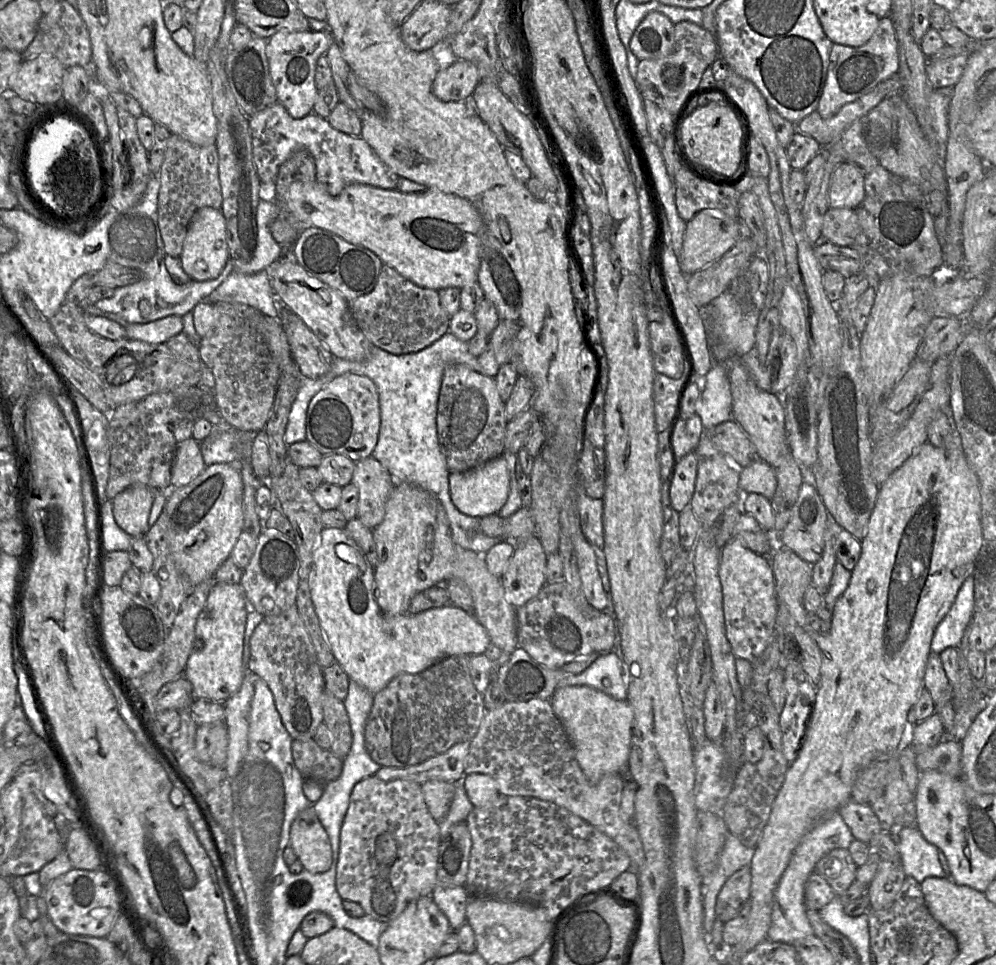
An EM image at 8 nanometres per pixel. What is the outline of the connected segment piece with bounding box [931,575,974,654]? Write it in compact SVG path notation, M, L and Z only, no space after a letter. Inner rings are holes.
M971 575L964 581L951 608L936 627L931 641L931 652L940 654L948 647L961 649L964 632L972 621L973 612L974 577Z

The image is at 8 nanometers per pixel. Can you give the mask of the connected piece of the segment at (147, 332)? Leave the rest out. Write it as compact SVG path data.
M178 315L166 316L145 324L128 323L125 326L126 338L151 344L166 343L182 330L182 316Z

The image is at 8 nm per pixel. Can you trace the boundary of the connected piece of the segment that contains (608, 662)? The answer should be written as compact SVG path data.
M614 651L599 656L579 674L561 669L557 688L565 686L589 686L616 700L627 700L624 664Z

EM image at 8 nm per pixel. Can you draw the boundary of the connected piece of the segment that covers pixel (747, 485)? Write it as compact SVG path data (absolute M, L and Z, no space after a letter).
M760 459L739 471L739 488L744 494L756 493L771 500L777 488L775 469Z

